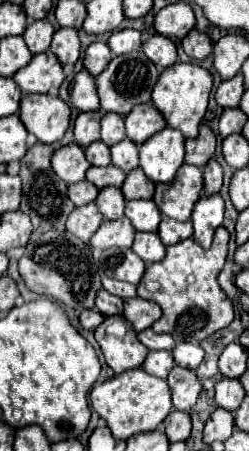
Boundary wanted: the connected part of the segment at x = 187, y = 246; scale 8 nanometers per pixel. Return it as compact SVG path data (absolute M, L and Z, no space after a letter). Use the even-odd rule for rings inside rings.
M217 227L211 249L203 249L195 239L185 239L167 247L163 261L147 267L141 283L137 285L137 295L159 303L163 309L161 319L153 323L155 333L169 333L175 341L203 341L233 321L233 301L217 283L217 275L225 265L227 243L227 229ZM151 283L155 283L155 291L149 287Z

